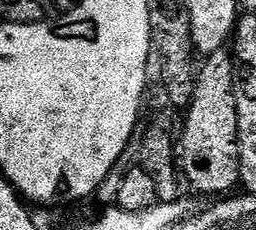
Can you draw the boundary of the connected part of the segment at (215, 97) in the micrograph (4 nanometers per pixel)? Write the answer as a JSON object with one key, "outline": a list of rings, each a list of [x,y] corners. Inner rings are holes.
{"outline":[[[225,49],[217,50],[215,54],[209,55],[205,59],[206,62],[201,63],[198,70],[198,83],[196,84],[196,92],[194,93],[194,99],[191,100],[188,107],[188,113],[190,113],[190,119],[185,119],[184,129],[180,134],[180,165],[182,172],[188,176],[190,181],[190,189],[195,195],[197,194],[222,194],[218,196],[226,196],[231,193],[229,191],[235,185],[236,187],[240,182],[240,144],[238,143],[238,101],[236,100],[236,67],[234,65],[233,57]]]}

